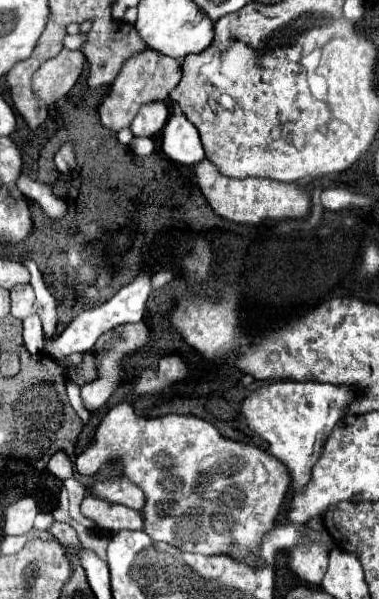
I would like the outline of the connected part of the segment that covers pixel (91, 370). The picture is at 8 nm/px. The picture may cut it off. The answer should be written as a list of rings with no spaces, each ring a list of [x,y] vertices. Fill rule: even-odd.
[[[87,351],[87,353],[83,353],[83,361],[75,367],[75,369],[69,369],[67,371],[67,377],[71,379],[71,381],[75,381],[77,385],[85,385],[85,383],[91,383],[93,379],[97,379],[97,363],[95,363],[95,359],[93,359],[95,355],[93,355],[93,351]]]

